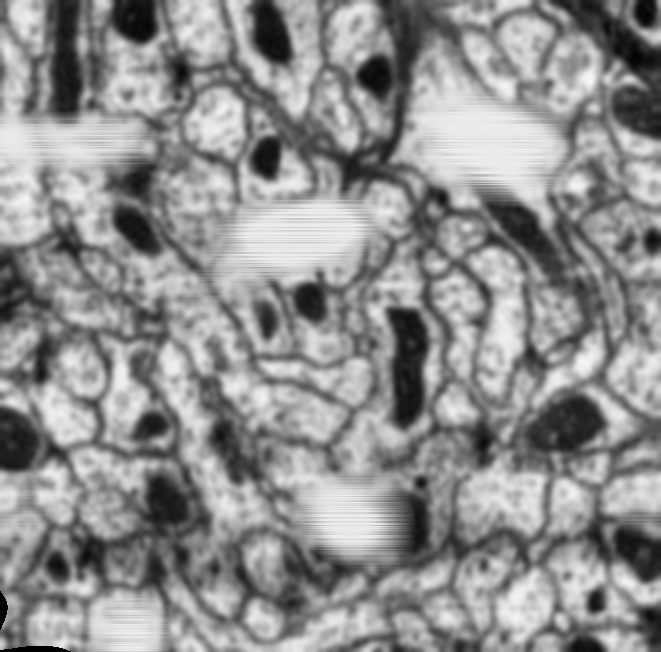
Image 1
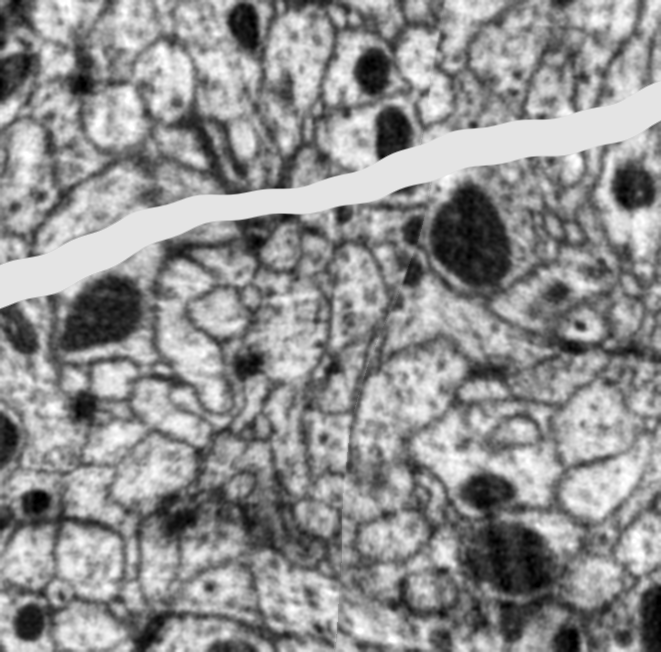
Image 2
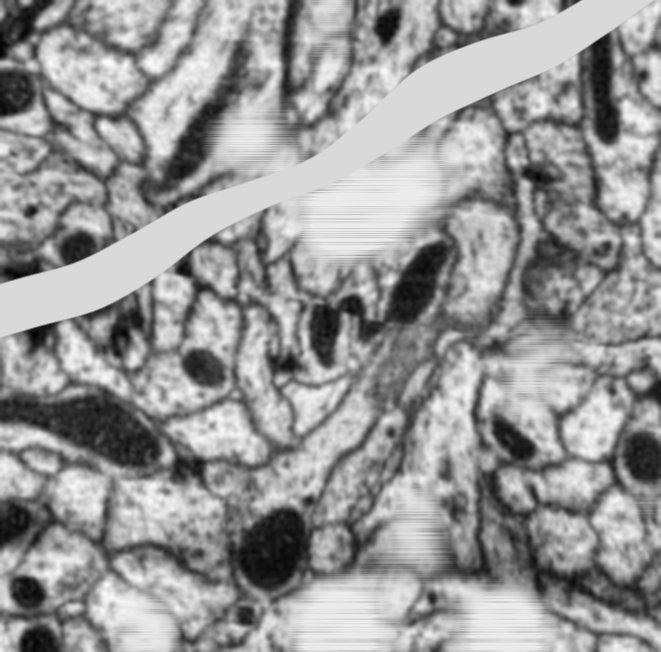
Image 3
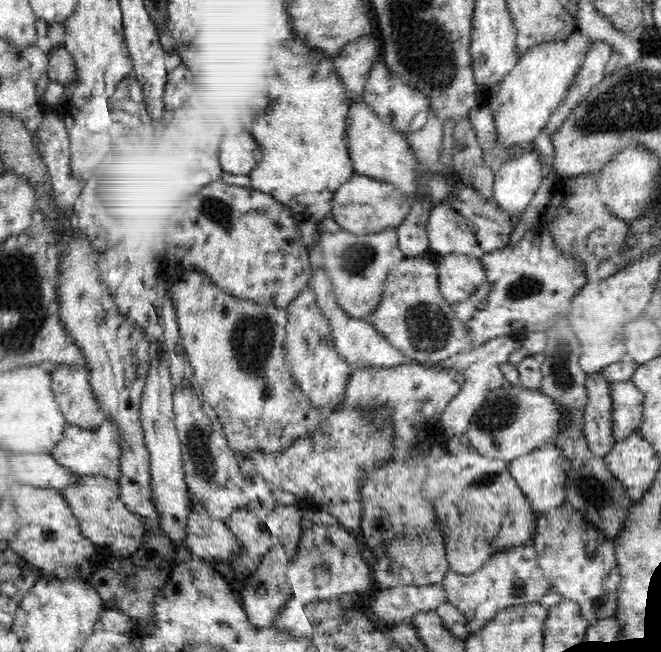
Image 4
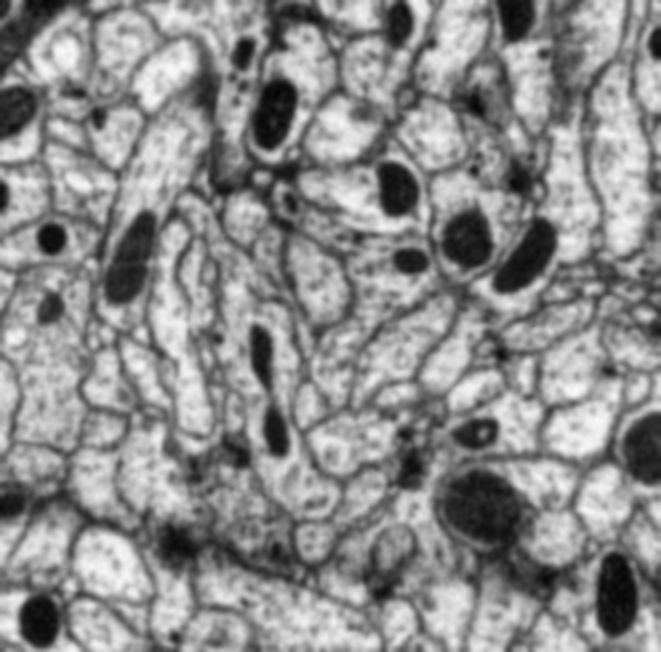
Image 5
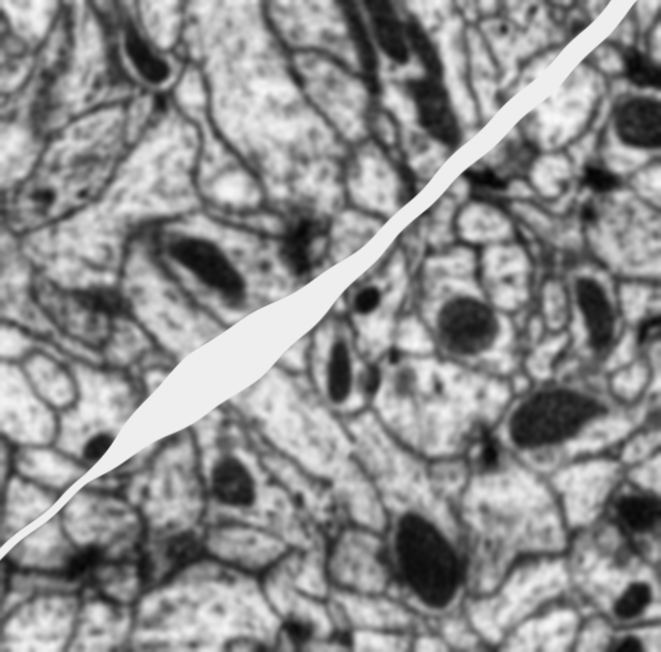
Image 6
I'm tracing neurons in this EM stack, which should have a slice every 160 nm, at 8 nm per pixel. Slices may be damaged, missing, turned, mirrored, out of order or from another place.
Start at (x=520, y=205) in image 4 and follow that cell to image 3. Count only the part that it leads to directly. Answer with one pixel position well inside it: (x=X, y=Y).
(x=116, y=131)

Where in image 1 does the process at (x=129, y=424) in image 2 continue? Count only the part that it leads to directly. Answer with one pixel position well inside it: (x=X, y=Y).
(x=594, y=468)

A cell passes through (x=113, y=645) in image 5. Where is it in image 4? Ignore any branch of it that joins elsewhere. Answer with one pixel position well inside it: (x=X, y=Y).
(x=566, y=626)

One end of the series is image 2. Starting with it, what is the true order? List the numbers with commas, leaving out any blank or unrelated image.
2, 5, 1, 3, 6, 4

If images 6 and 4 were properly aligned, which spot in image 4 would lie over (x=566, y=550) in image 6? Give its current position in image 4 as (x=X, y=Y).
(x=537, y=538)

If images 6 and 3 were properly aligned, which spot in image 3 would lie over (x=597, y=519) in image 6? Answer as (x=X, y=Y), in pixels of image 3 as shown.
(x=71, y=520)

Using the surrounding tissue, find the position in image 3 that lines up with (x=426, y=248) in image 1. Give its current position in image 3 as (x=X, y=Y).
(x=248, y=280)

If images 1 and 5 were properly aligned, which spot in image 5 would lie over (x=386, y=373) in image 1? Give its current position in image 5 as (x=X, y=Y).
(x=285, y=399)

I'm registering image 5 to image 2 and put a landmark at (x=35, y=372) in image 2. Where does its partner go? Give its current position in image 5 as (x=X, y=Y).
(x=54, y=340)

